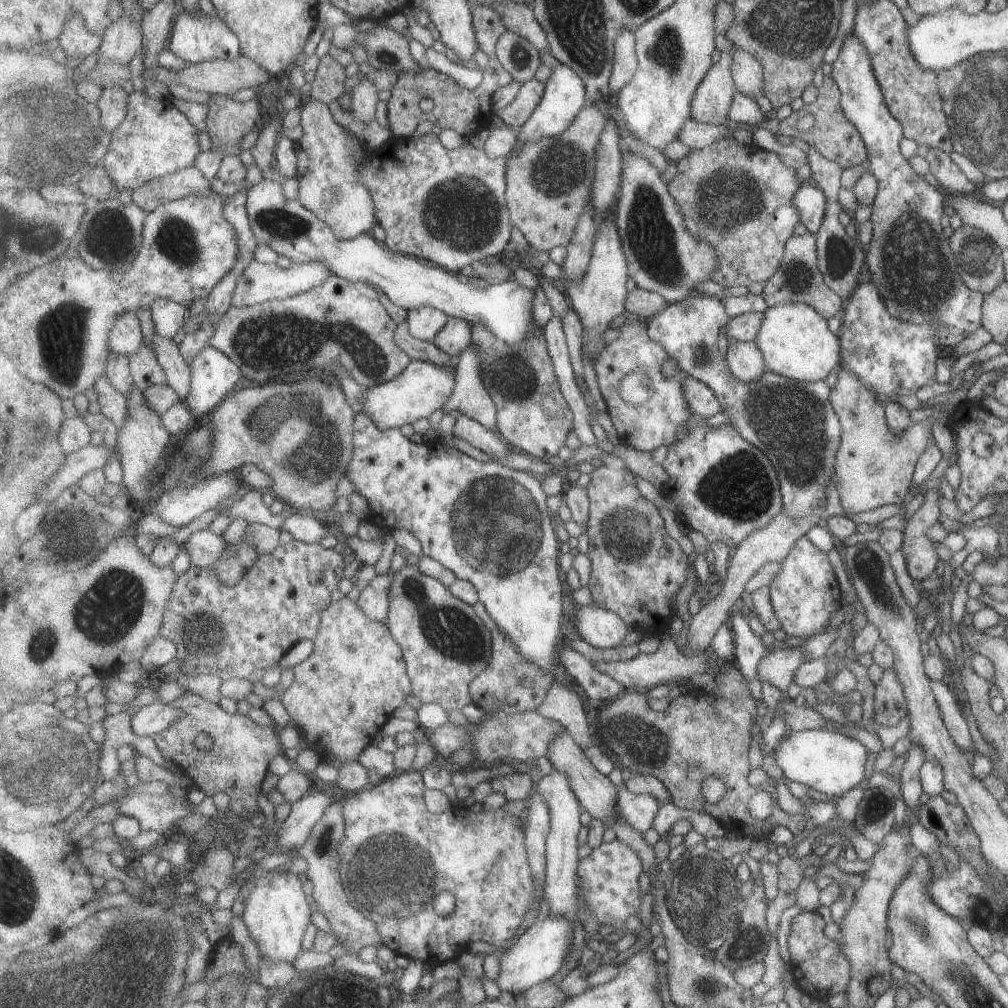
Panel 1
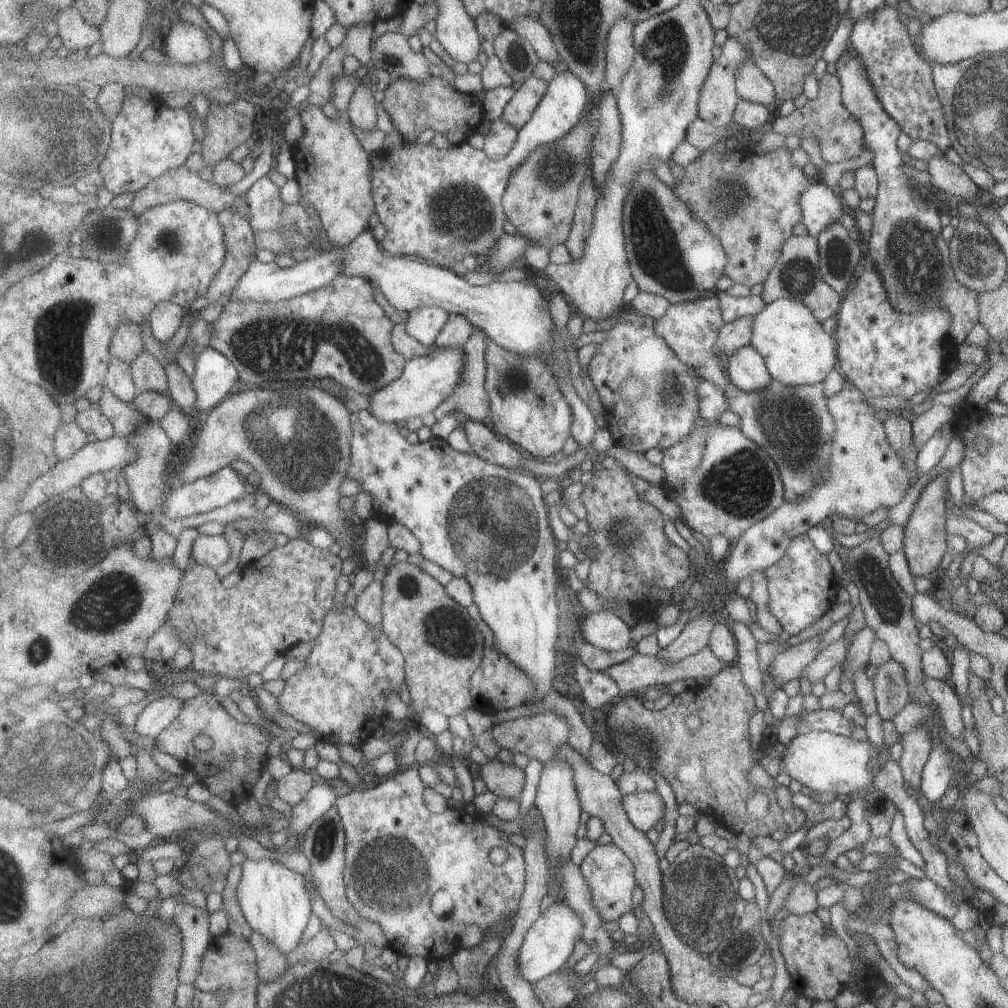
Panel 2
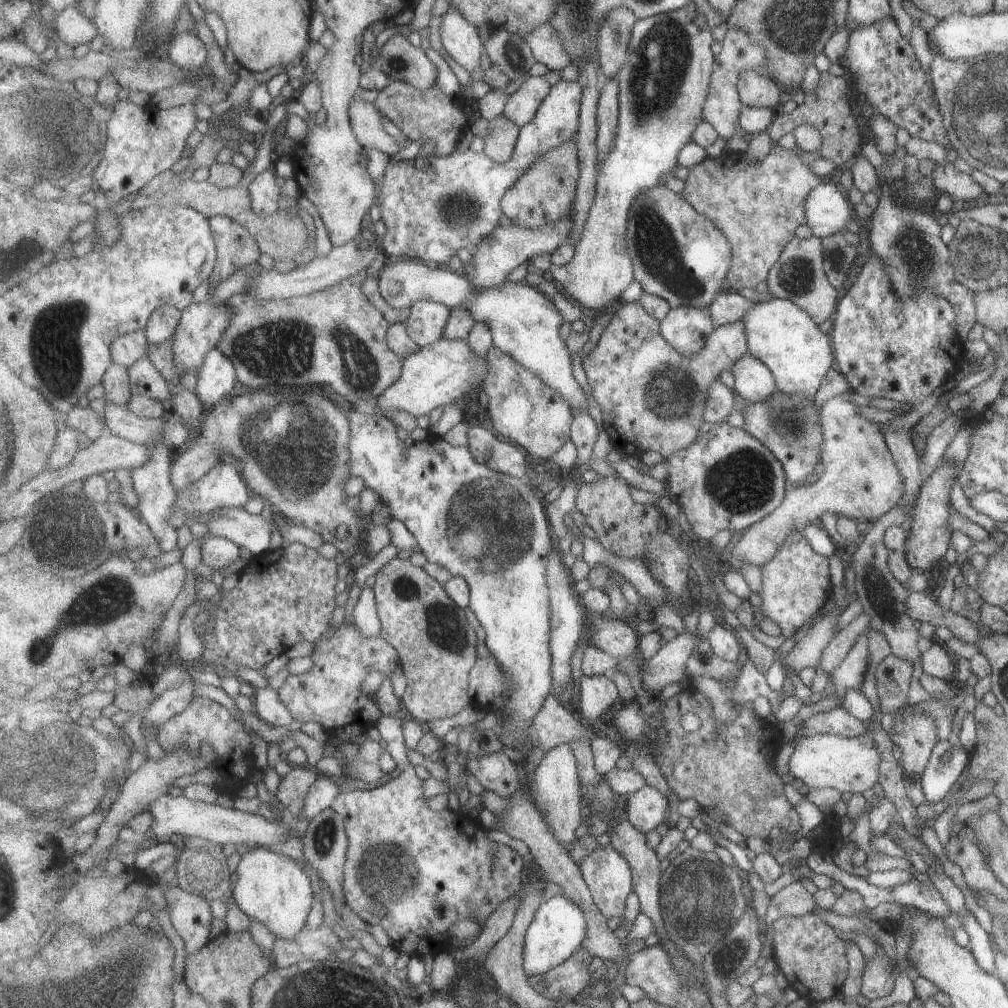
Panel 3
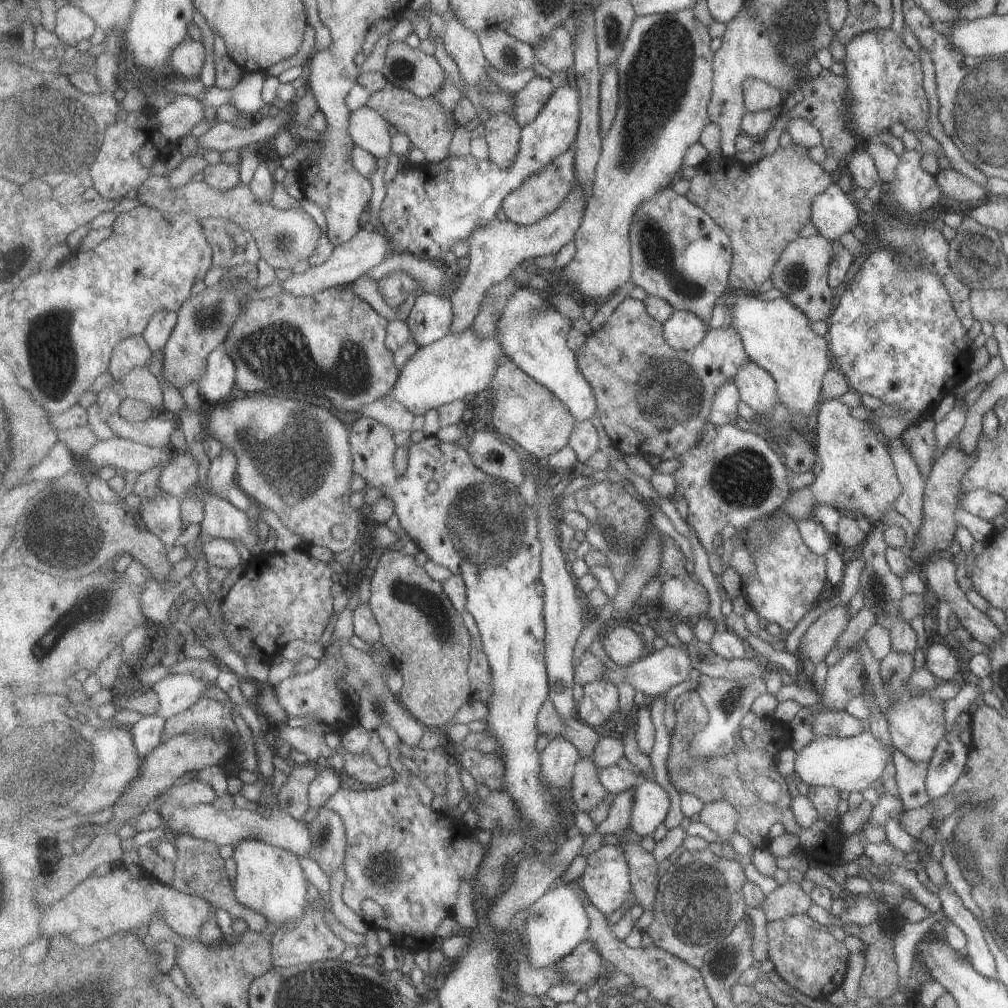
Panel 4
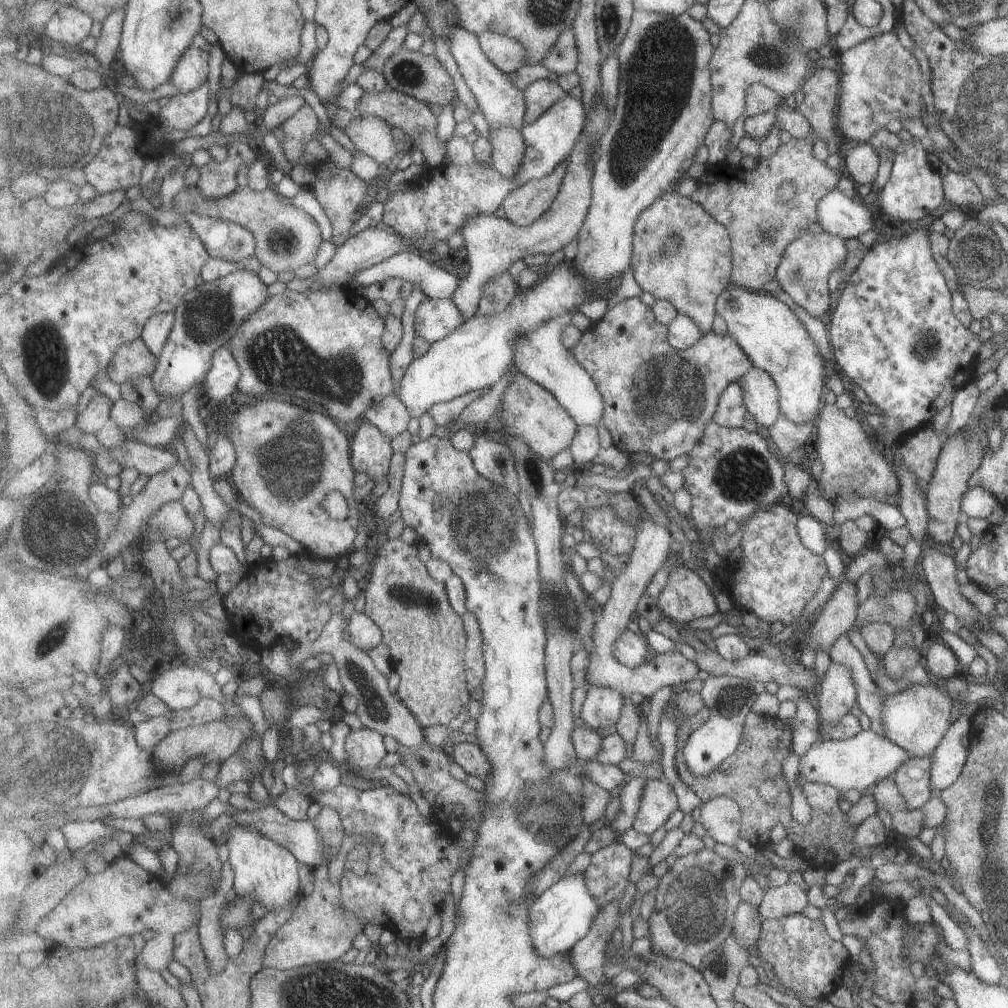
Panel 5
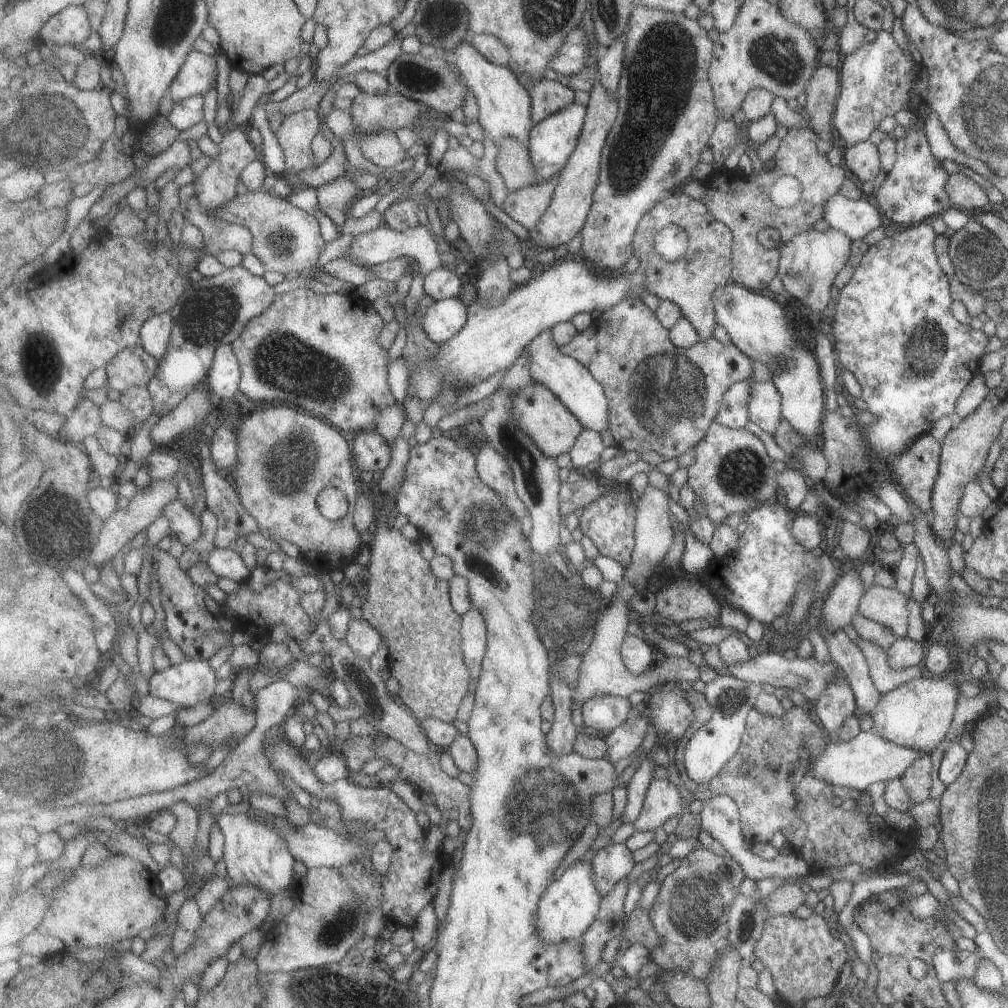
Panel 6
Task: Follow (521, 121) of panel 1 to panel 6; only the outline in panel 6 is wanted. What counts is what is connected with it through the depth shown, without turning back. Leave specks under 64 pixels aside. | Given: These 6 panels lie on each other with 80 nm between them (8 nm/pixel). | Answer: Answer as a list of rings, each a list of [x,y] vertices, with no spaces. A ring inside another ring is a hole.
[[[541,79],[529,87],[533,124],[556,114],[575,102],[575,90],[557,80]]]

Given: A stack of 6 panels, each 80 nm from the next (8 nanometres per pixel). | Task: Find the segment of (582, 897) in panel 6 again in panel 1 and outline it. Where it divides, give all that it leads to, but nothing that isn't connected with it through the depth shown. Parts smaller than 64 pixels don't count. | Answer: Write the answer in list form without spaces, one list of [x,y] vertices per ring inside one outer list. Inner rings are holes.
[[[550,914],[527,929],[519,940],[514,939],[512,946],[500,958],[499,976],[495,981],[499,989],[503,992],[511,992],[516,997],[519,992],[529,991],[533,986],[555,976],[561,970],[561,966],[567,962],[570,946],[573,944],[575,925],[573,920],[565,916]]]

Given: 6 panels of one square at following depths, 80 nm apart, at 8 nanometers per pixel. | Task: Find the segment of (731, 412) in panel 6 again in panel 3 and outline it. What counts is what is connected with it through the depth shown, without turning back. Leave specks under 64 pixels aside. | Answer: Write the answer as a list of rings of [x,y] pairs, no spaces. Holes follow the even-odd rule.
[[[719,379],[715,380],[708,390],[708,399],[704,410],[705,422],[723,422],[733,410],[737,410],[735,390],[727,388]]]

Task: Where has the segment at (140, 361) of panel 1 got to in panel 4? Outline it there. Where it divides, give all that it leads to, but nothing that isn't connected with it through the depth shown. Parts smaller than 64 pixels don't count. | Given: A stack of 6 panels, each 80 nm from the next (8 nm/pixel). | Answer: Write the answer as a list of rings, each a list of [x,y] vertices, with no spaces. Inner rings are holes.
[[[148,366],[134,368],[125,375],[122,380],[122,388],[127,396],[144,400],[154,408],[154,416],[163,412],[163,388],[159,384],[159,378],[153,376]]]

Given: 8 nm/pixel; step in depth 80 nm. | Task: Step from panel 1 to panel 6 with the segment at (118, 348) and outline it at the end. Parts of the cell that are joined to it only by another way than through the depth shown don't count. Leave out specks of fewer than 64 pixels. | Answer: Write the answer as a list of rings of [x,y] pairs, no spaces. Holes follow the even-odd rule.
[[[139,342],[117,353],[105,368],[107,384],[120,393],[132,386],[146,385],[157,374],[160,359],[149,354]]]

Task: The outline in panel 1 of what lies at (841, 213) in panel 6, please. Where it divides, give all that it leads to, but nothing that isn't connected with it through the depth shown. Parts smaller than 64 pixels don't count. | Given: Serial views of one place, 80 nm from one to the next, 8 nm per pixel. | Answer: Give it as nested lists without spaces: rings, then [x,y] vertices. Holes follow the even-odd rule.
[[[814,183],[803,185],[796,194],[795,202],[801,214],[801,223],[808,232],[817,235],[827,216],[827,194]]]

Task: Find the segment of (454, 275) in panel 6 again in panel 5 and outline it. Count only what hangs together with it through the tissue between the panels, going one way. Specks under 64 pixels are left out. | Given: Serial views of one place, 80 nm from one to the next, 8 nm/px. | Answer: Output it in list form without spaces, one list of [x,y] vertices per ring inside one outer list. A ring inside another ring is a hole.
[[[417,250],[402,251],[393,254],[391,258],[371,266],[354,276],[353,284],[359,284],[361,287],[371,287],[377,284],[386,283],[389,279],[402,278],[411,282],[414,286],[419,285],[420,289],[426,294],[427,297],[438,299],[451,299],[453,293],[460,287],[462,276],[453,276],[451,272],[443,270],[436,266],[425,257],[422,257]]]

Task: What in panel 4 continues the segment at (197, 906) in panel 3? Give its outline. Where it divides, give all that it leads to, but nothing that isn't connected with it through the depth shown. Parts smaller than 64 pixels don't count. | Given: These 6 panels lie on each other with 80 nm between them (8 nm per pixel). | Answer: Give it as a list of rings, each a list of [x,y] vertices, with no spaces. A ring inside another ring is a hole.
[[[139,862],[119,863],[104,875],[93,873],[88,876],[59,902],[50,906],[47,920],[43,922],[43,934],[49,938],[63,934],[75,944],[89,946],[121,931],[135,932],[145,928],[157,910],[163,910],[163,921],[177,937],[201,942],[200,932],[212,915],[212,904],[200,896],[177,890],[172,884],[165,885],[153,873],[143,869]]]

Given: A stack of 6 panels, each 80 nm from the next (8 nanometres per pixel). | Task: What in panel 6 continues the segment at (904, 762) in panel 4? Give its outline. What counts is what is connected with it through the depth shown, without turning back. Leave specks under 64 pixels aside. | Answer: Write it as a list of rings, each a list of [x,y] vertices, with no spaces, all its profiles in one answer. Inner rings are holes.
[[[929,754],[919,755],[898,778],[912,805],[919,804],[929,798],[931,788],[931,763]]]

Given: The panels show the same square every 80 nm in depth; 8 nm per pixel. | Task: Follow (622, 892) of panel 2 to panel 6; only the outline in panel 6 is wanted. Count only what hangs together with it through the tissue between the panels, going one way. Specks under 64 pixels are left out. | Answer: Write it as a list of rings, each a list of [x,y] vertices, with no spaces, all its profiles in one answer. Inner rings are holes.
[[[610,843],[595,852],[591,861],[596,887],[607,896],[635,868],[633,851],[625,843]]]

